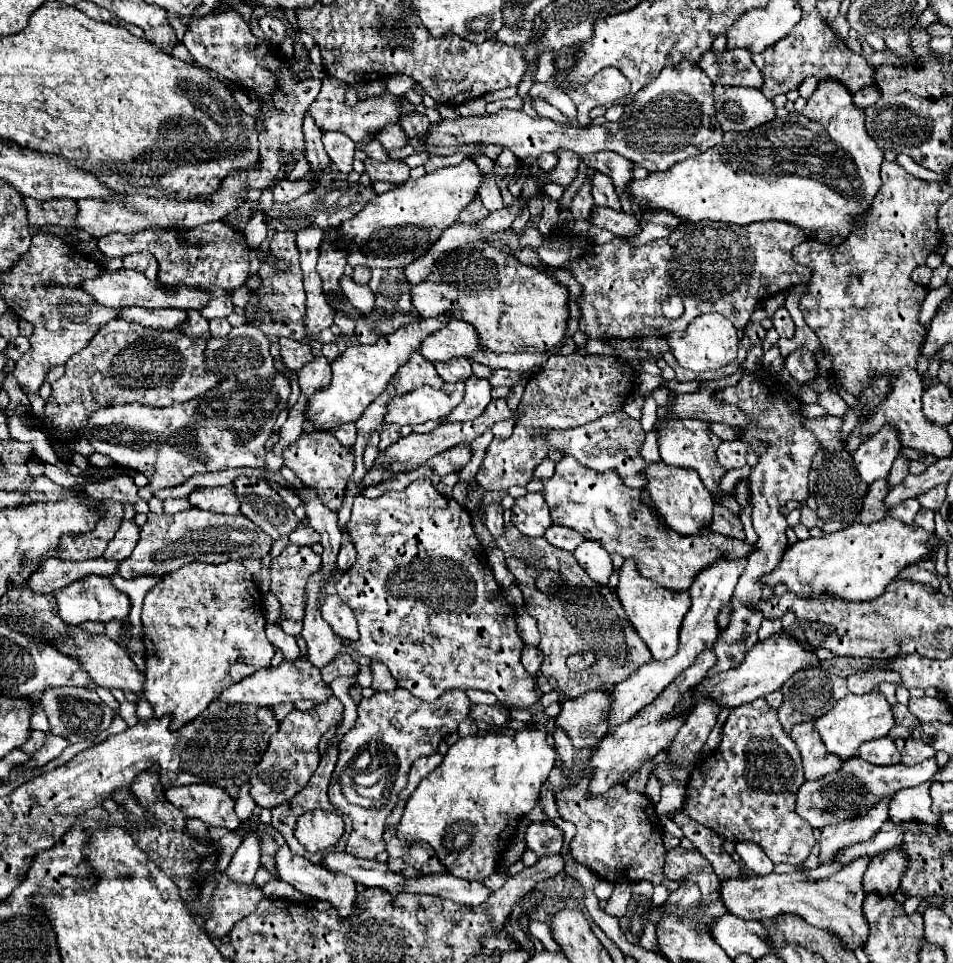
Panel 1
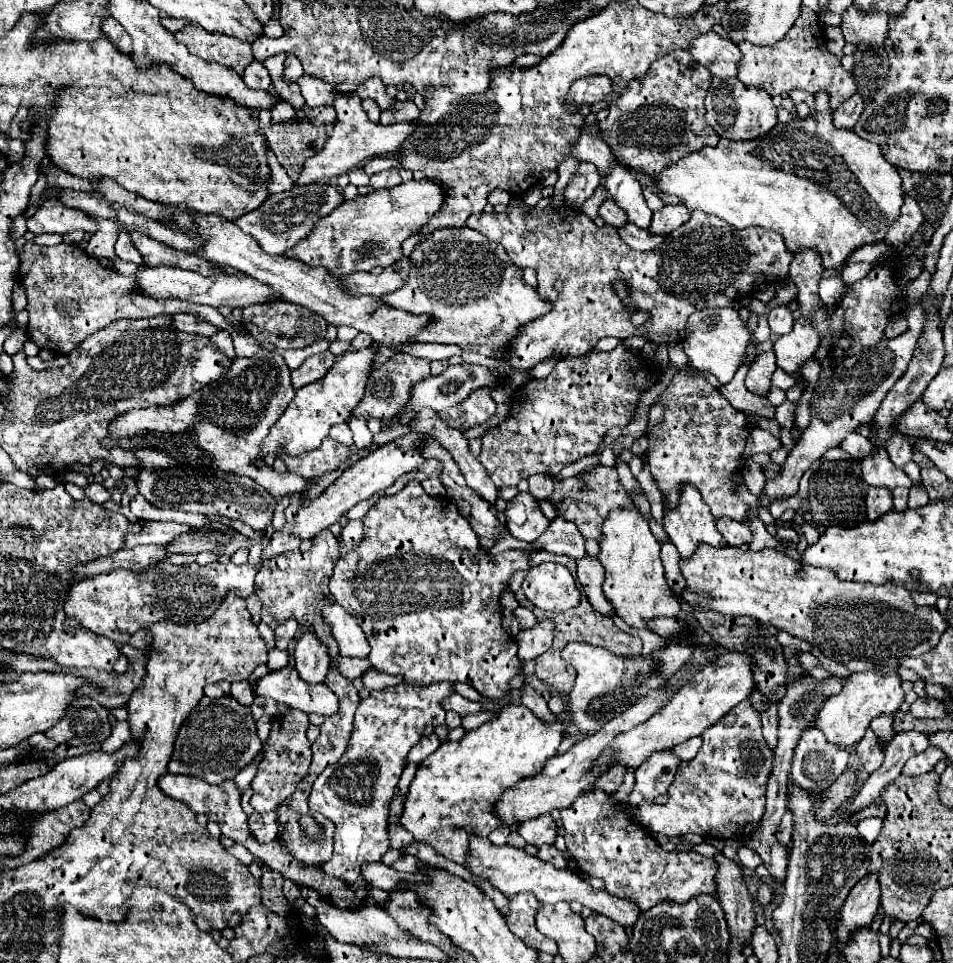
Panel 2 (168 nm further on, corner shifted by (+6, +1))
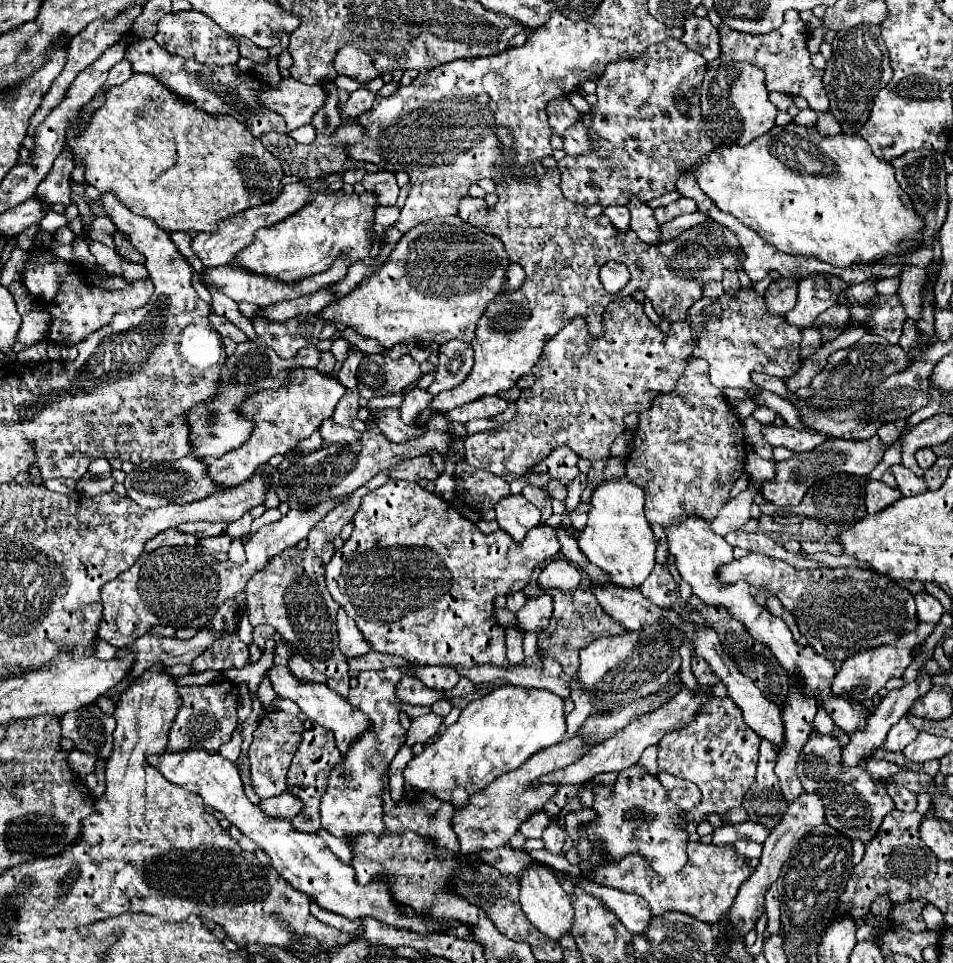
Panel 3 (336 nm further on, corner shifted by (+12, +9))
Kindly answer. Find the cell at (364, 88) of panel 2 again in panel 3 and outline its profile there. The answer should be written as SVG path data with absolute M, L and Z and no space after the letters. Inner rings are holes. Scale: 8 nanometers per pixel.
M343 46L343 48L337 50L337 54L335 54L335 70L339 74L355 78L361 84L367 84L369 80L379 76L377 68L373 66L371 56L365 50L353 48L353 46Z

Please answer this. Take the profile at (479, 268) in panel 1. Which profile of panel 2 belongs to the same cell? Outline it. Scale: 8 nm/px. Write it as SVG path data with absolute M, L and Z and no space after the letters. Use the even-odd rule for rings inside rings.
M467 226L465 228L441 228L433 232L427 240L423 240L413 250L411 260L413 260L413 272L409 272L409 278L405 280L405 284L397 292L383 296L381 300L385 300L385 304L393 308L401 308L411 314L433 316L433 324L429 324L429 328L425 328L425 332L417 336L419 342L457 344L469 352L503 358L509 350L509 344L517 338L519 328L529 324L535 318L541 318L551 308L549 300L543 300L539 296L539 290L535 286L529 286L523 280L521 268L509 260L501 244L491 242L489 238L481 236L479 232Z

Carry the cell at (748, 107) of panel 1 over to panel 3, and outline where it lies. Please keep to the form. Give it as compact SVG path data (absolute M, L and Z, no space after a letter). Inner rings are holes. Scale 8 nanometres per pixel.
M721 62L717 68L709 68L701 86L701 112L705 132L711 136L715 148L721 146L745 146L755 138L761 138L775 126L777 108L769 100L765 86L765 72L749 62Z

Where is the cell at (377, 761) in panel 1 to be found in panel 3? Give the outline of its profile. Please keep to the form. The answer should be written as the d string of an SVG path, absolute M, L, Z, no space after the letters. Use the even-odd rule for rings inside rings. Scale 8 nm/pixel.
M389 667L384 670L363 671L357 678L359 684L349 690L351 704L357 704L359 710L365 712L365 716L373 722L375 736L363 736L351 752L331 770L329 776L329 788L323 794L321 800L321 826L329 830L333 836L341 840L349 840L351 836L373 832L383 834L383 772L389 768L393 756L405 744L407 730L399 722L399 710L401 702L395 696L395 684L405 676L398 667Z

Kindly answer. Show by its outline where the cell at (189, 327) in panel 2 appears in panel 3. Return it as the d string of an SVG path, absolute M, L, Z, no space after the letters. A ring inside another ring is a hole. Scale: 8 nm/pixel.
M211 312L211 314L209 314L209 320L211 320L213 328L215 328L223 338L231 338L231 340L235 340L237 344L249 340L237 326L233 326L233 324L231 324L229 320L225 320L223 316L217 316L215 312Z

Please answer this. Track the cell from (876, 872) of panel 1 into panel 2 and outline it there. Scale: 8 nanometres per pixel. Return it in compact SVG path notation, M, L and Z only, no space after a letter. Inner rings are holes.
M869 874L853 886L843 904L841 920L837 926L839 940L847 940L855 930L869 926L873 916L877 914L879 904L881 904L879 878L877 874Z

